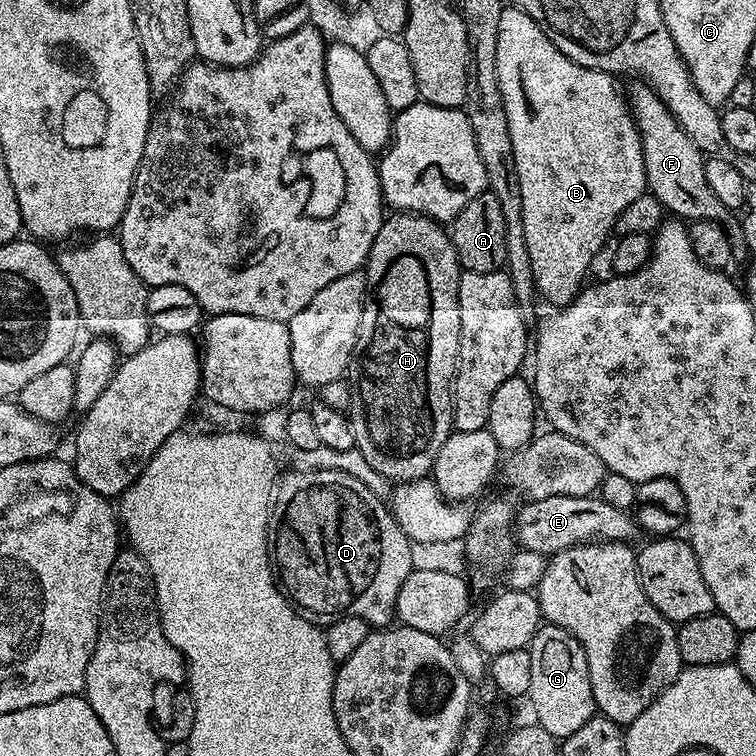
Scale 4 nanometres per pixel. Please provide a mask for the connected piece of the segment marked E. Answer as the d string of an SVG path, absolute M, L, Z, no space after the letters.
M555 496L554 498L542 498L541 500L528 500L524 505L519 505L515 513L514 537L515 543L520 548L534 550L546 558L551 558L557 552L572 548L576 544L586 544L602 540L635 541L638 525L628 512L614 510L605 500L592 496Z

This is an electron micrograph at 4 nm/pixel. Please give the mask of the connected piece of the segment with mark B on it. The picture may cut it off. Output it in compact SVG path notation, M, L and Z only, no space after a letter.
M504 6L501 10L498 27L497 74L502 100L505 103L506 118L509 120L510 140L513 142L514 170L517 171L519 189L522 192L522 224L525 226L526 245L533 266L536 290L541 297L545 296L550 303L556 304L552 306L563 306L569 304L585 287L584 275L587 274L592 259L603 250L604 243L606 243L605 248L609 243L608 235L613 235L617 218L636 198L646 192L648 179L640 131L636 128L625 93L622 88L620 92L619 86L612 81L615 80L613 73L578 66L578 62L566 58L566 54L562 54L562 50L558 50L554 42L550 42L542 26L538 26L538 22L534 22L534 18L527 16L520 8Z

